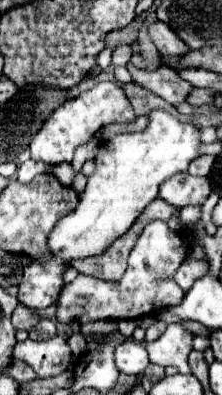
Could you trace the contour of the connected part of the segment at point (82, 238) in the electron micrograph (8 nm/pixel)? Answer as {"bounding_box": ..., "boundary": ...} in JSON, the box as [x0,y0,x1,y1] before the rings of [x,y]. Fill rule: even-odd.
{"bounding_box":[18,109,200,309],"boundary":[[[164,109],[150,111],[148,127],[144,131],[120,133],[108,139],[94,159],[96,171],[88,177],[76,211],[66,215],[66,219],[60,219],[48,237],[48,247],[54,259],[24,267],[24,279],[18,285],[18,301],[28,309],[46,309],[52,305],[64,285],[62,271],[68,263],[72,259],[84,259],[106,251],[114,239],[132,227],[142,213],[142,207],[158,195],[158,185],[172,175],[186,171],[190,161],[200,157],[200,147],[200,127],[180,121]]]}

